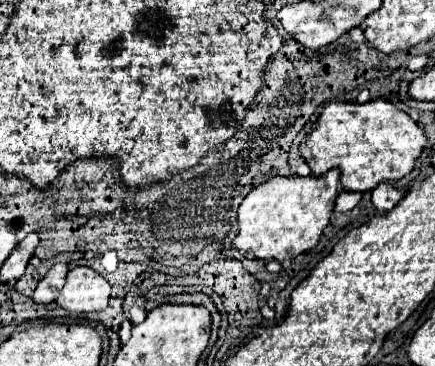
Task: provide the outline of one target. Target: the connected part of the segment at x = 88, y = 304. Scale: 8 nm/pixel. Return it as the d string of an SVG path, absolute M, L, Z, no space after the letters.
M74 266L68 270L66 284L56 300L68 312L96 312L104 310L110 300L110 284L88 266Z

